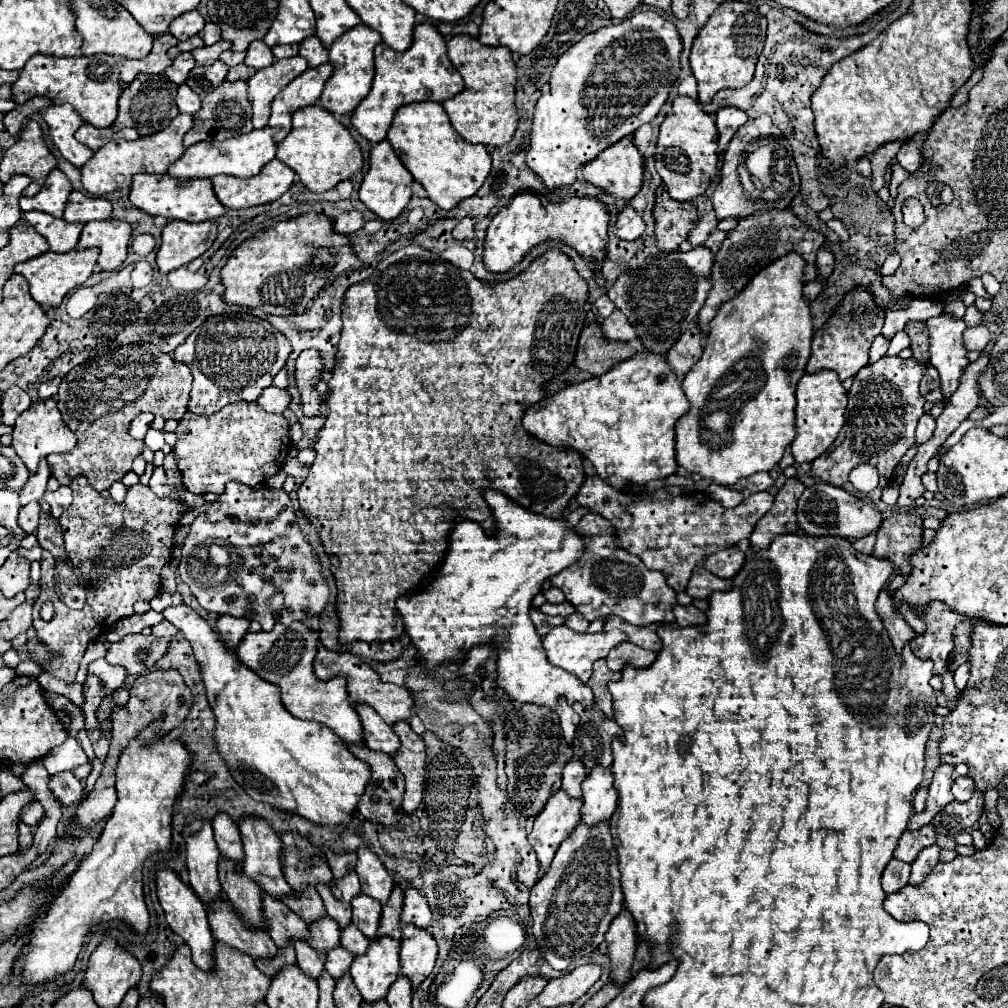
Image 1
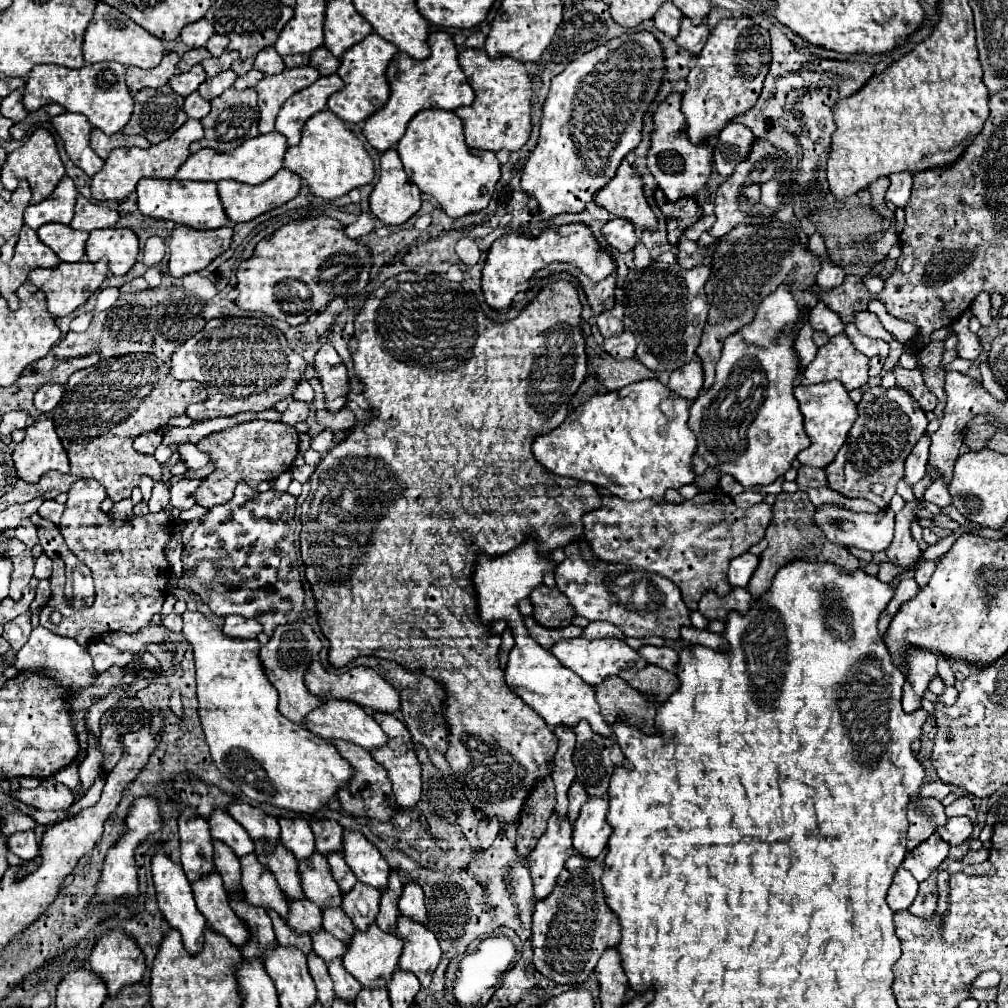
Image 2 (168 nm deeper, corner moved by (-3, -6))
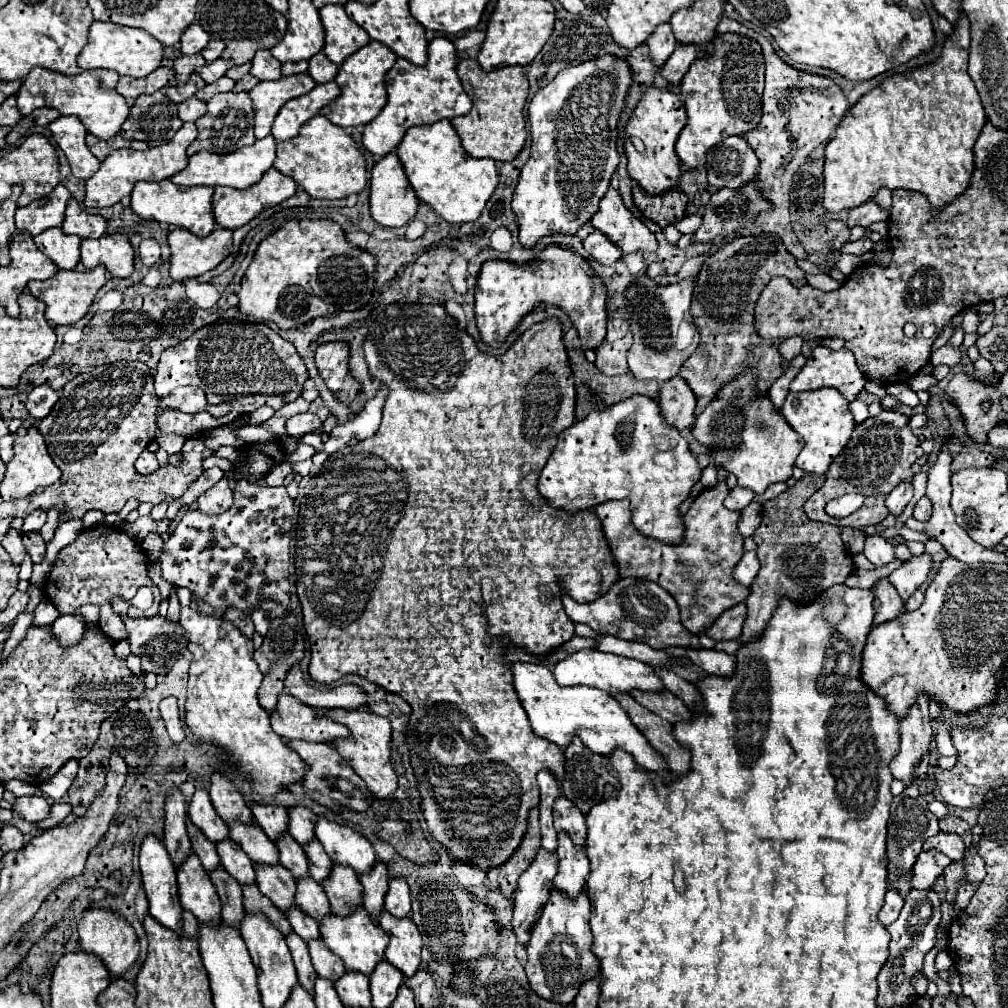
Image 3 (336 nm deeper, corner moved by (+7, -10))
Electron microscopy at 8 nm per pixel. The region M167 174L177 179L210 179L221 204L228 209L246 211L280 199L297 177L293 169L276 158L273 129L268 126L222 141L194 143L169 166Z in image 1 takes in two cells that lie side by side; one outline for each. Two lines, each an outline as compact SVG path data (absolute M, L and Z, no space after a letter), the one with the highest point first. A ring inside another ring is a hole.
M265 126L222 141L194 143L194 145L186 147L182 157L169 166L167 174L177 179L188 180L207 180L215 175L249 178L259 174L263 166L274 158L276 158L276 143L273 141L273 129Z
M274 158L255 176L215 175L210 181L221 204L228 209L247 211L280 199L296 177L293 169Z

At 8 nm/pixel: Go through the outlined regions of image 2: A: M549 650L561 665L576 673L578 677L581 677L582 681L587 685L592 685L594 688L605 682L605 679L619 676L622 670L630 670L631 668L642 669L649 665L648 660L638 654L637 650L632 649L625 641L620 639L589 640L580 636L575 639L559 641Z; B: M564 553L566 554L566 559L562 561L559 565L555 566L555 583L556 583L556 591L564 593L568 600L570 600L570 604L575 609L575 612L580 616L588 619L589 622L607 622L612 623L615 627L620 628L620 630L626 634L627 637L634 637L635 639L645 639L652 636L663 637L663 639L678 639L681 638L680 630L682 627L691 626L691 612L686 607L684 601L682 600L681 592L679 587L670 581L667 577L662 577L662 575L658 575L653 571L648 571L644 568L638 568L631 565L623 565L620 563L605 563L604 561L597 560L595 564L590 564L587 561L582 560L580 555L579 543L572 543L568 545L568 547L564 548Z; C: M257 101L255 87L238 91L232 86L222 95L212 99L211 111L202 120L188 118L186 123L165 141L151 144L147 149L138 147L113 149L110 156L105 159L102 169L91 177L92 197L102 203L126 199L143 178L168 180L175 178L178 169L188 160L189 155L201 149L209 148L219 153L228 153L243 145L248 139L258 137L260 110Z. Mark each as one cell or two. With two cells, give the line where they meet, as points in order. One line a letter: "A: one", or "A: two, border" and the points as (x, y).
A: one
B: one
C: two, border (201, 120), (200, 124), (203, 129), (203, 135), (189, 145), (188, 149), (191, 153)

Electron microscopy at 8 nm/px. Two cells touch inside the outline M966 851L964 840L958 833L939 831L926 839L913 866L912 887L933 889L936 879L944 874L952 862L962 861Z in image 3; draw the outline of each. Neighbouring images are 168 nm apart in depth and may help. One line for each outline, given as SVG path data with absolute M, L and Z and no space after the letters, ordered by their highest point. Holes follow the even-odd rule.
M939 831L924 841L923 850L938 850L953 862L958 862L964 859L967 848L958 833Z
M922 850L914 863L911 878L915 889L933 889L936 879L953 861L938 850Z

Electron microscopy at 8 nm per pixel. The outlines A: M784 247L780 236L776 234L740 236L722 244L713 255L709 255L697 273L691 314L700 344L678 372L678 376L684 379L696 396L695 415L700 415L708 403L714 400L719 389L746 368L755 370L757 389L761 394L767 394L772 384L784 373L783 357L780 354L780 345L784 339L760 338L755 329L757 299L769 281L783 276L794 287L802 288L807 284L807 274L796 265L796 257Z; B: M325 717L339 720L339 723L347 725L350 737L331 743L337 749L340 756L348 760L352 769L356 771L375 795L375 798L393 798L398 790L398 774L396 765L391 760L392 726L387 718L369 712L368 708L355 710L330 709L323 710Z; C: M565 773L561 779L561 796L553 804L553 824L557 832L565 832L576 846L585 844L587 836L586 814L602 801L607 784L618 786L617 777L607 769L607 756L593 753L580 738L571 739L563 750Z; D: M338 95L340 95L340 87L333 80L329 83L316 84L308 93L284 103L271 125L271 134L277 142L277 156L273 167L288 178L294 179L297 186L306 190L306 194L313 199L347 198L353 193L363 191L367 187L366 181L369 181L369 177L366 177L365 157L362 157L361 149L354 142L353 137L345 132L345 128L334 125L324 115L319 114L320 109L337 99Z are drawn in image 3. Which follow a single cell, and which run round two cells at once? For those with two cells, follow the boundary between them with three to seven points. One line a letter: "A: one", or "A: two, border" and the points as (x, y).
A: one
B: one
C: two, border (561, 796), (565, 796), (585, 816)
D: two, border (319, 114), (315, 114), (304, 122), (292, 138), (277, 143)

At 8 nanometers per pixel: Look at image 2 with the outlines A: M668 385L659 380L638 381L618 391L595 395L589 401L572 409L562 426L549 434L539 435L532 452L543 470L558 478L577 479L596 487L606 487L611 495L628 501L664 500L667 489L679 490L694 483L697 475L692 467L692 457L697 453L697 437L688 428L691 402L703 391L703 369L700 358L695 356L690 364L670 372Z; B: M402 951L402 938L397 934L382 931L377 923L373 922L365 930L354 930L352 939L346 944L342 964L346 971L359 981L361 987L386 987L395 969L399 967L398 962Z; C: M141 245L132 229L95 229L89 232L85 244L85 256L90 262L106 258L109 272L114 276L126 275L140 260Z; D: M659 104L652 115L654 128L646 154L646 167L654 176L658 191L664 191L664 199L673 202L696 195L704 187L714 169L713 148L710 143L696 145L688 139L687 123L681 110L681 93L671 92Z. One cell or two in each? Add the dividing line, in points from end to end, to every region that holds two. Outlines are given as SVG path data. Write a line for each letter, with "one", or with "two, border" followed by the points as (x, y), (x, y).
A: two, border (666, 386), (678, 396), (686, 398), (690, 402)
B: one
C: one
D: one

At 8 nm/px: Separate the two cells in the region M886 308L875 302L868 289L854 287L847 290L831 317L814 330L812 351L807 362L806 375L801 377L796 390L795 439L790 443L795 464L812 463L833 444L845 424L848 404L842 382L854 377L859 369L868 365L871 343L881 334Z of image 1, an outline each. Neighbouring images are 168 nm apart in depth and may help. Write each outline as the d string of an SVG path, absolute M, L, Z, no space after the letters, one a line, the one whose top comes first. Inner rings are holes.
M854 287L847 290L827 322L814 330L812 351L805 367L806 373L835 371L841 382L848 377L854 377L859 369L868 365L871 343L876 335L881 334L885 317L886 308L880 307L875 302L874 296L868 289Z
M821 370L801 377L796 390L795 439L790 443L795 464L812 463L833 444L845 424L847 392L835 371Z

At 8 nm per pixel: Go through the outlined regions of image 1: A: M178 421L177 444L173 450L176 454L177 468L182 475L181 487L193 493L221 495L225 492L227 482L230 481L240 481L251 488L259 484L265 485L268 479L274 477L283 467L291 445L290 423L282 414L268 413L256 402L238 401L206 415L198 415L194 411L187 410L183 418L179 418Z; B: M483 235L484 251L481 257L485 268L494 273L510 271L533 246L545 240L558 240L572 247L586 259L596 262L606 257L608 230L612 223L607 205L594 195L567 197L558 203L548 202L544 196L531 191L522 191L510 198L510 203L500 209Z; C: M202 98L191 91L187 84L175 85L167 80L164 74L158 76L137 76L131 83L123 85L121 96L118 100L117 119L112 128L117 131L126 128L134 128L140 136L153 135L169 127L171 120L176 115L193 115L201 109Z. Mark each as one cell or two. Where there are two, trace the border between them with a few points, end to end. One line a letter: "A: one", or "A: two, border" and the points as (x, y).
A: one
B: one
C: two, border (178, 85), (174, 102), (180, 113)

